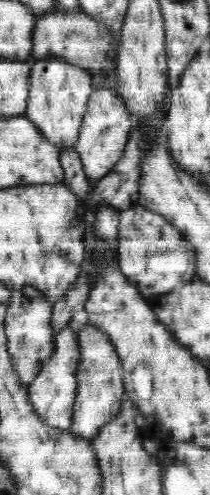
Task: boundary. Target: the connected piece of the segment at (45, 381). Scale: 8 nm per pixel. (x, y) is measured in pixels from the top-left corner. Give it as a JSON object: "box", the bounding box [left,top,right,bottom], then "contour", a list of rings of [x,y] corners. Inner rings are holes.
{"box":[27,328,80,429],"contour":[[[64,328],[63,334],[57,336],[54,345],[54,354],[50,357],[39,372],[38,376],[27,386],[29,401],[35,412],[48,426],[55,429],[69,429],[73,423],[73,412],[77,398],[77,374],[79,372],[80,348],[77,334],[71,328]]]}

